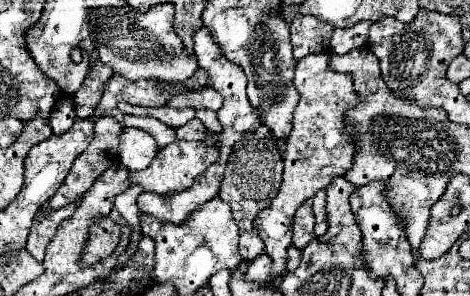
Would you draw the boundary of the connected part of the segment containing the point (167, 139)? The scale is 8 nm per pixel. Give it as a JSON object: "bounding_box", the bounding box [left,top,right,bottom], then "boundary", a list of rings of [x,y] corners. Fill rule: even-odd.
{"bounding_box":[123,116,175,146],"boundary":[[[125,116],[123,120],[125,126],[131,126],[131,128],[139,128],[139,130],[145,130],[149,132],[159,146],[167,146],[171,142],[175,142],[175,130],[161,124],[159,120],[153,120],[153,118],[143,118],[143,116]]]}

